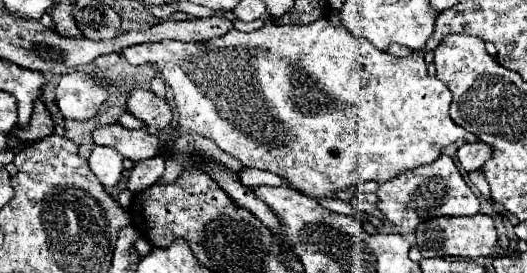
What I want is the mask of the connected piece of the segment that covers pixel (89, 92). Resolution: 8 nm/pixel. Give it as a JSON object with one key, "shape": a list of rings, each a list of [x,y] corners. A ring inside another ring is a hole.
{"shape":[[[82,73],[62,75],[56,87],[56,103],[64,119],[88,121],[98,115],[100,105],[108,99],[108,91],[96,85],[96,79]]]}

